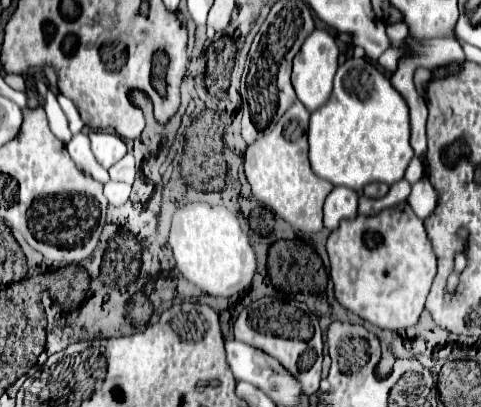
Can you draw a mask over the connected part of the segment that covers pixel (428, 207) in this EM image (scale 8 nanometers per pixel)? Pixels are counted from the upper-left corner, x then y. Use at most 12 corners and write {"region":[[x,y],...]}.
{"region":[[428,177],[412,185],[408,205],[420,219],[432,215],[438,191]]}

